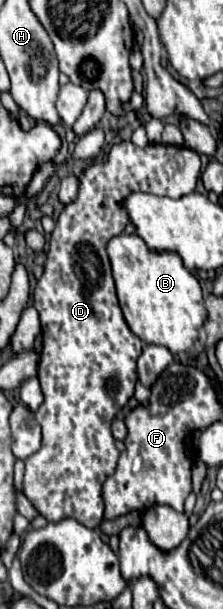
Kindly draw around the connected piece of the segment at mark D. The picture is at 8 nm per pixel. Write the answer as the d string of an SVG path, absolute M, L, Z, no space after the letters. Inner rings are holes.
M132 141L116 143L110 149L106 163L90 165L82 179L76 201L64 207L60 213L56 227L50 235L50 249L44 267L44 275L40 277L34 289L32 305L40 313L42 323L42 353L38 365L38 379L44 393L44 403L36 411L36 421L42 427L42 447L26 459L24 473L24 495L30 499L34 509L46 517L48 521L60 521L64 517L74 517L78 523L96 529L102 521L102 493L100 487L108 475L114 473L118 461L118 449L114 447L114 437L110 433L112 417L126 405L126 401L134 395L134 385L138 381L136 375L136 359L142 351L142 341L128 329L120 305L116 299L115 282L111 265L106 255L106 243L114 235L120 235L124 227L130 223L126 209L122 209L122 201L134 191L158 193L178 199L196 189L200 177L200 155L196 151L174 145L148 144L140 149ZM90 243L96 257L102 263L102 275L98 279L98 287L90 291L84 289L84 277L80 275L80 265L74 259L76 245Z

